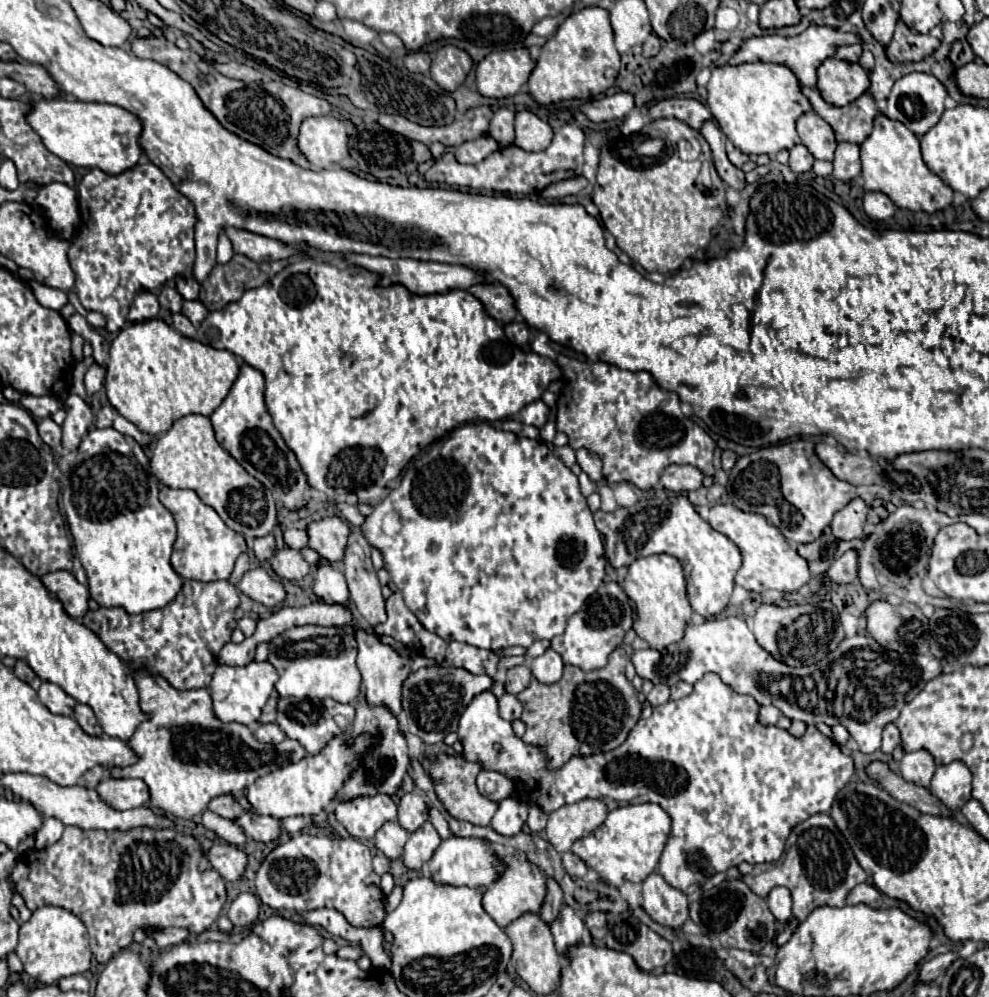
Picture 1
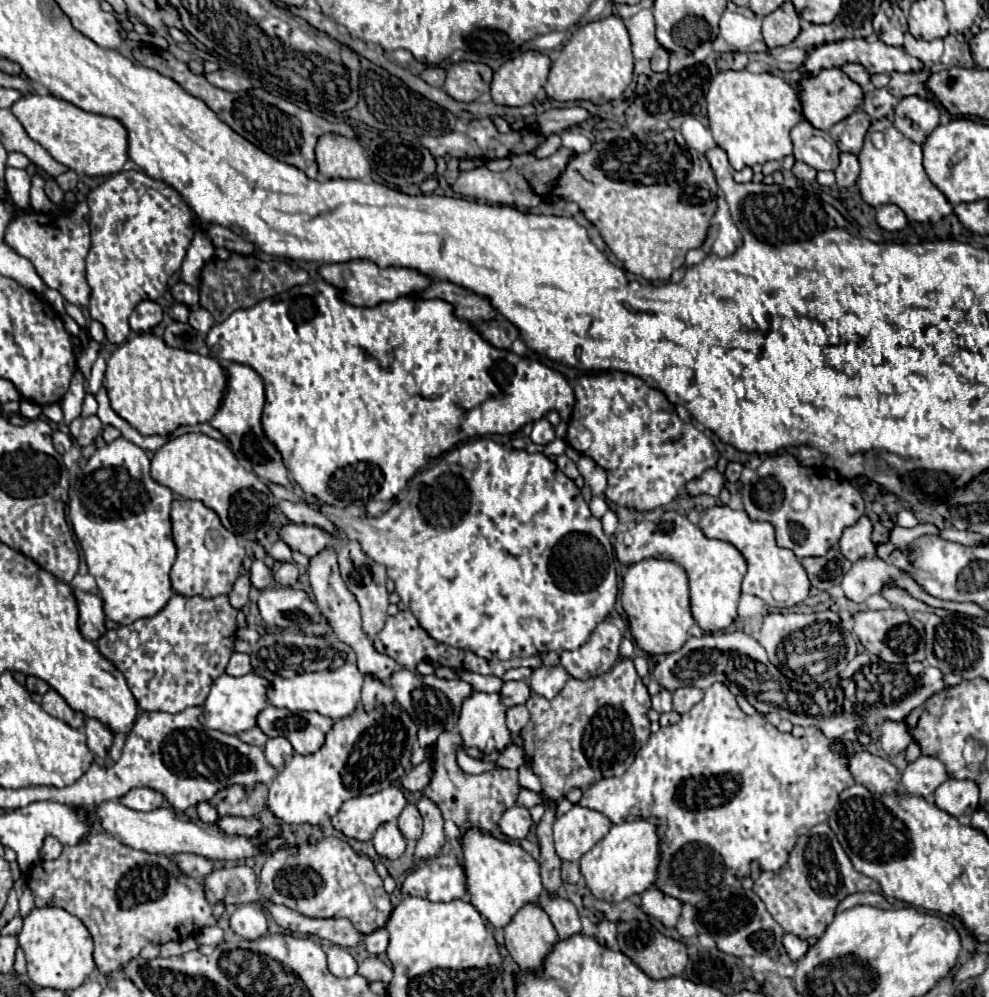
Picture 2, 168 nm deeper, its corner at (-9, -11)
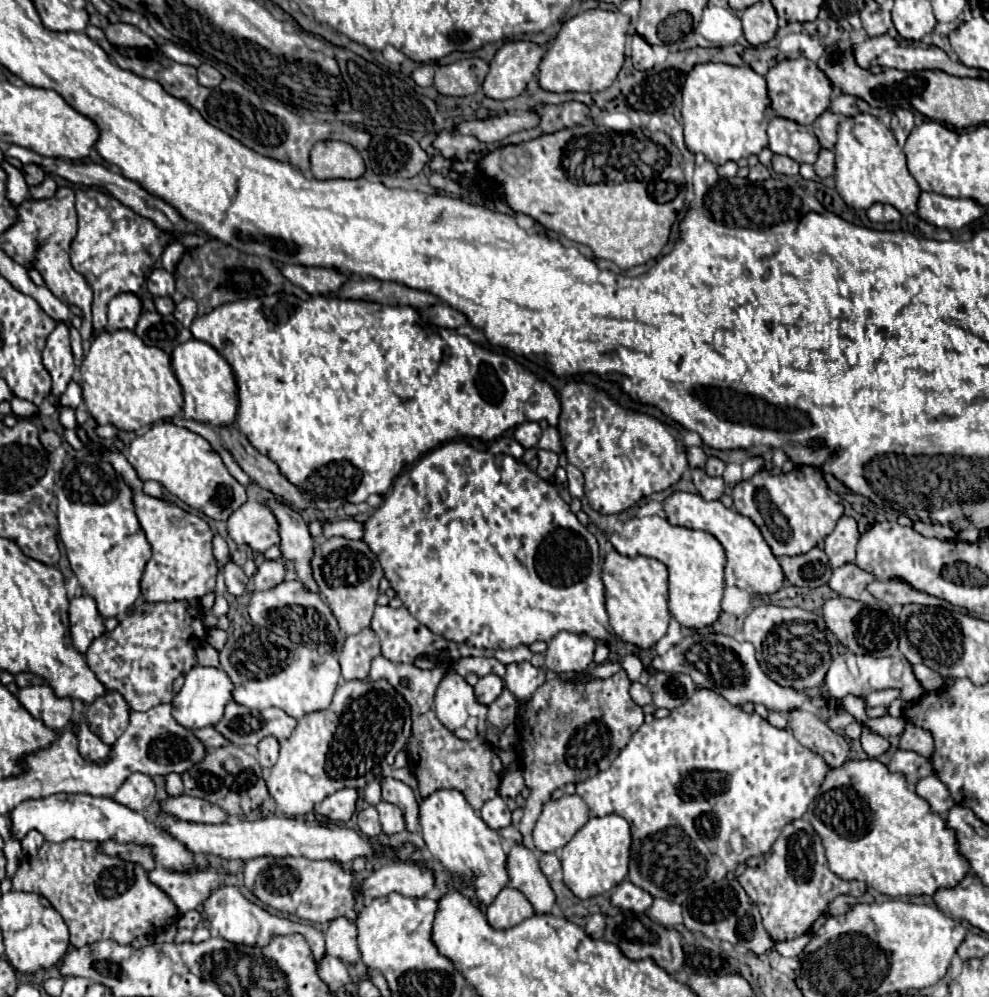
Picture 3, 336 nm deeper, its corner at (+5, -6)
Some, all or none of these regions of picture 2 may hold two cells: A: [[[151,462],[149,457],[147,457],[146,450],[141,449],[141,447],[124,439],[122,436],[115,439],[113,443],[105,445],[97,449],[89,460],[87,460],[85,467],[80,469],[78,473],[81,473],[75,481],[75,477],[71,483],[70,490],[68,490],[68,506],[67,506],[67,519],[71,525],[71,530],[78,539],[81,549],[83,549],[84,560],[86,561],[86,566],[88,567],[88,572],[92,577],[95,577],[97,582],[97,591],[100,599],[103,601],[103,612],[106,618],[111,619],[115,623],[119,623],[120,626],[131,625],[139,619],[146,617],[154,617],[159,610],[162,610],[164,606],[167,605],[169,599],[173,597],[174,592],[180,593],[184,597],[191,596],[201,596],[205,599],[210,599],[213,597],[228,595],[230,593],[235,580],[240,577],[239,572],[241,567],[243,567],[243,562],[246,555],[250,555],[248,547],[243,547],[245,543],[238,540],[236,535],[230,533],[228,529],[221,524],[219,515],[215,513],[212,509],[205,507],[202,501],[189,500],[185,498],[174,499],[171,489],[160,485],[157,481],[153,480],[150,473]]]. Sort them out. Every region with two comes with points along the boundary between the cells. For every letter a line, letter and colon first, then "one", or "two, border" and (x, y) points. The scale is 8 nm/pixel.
A: two, border (175, 499), (170, 505), (170, 522), (176, 556), (169, 573), (174, 591)

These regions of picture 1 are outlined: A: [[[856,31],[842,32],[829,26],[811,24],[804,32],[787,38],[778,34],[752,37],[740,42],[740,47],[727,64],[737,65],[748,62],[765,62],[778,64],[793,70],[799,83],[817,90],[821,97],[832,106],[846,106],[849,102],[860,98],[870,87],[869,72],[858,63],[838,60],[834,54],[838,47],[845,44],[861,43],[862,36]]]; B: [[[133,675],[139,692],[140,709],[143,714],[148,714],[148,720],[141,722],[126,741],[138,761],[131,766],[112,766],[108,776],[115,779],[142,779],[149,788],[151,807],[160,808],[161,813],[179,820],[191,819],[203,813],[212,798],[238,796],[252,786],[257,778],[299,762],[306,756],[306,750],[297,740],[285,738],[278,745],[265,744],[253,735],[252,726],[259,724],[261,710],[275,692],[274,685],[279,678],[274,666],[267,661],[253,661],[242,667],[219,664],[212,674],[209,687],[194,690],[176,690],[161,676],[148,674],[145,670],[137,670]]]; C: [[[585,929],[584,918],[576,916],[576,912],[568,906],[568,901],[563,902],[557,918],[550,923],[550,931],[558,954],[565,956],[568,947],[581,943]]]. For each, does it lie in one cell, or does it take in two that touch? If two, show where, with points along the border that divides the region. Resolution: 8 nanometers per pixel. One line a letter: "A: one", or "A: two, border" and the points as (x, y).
A: two, border (833, 57), (828, 57), (817, 68), (815, 89)
B: two, border (208, 688), (211, 709), (220, 720), (243, 723), (251, 728)
C: one

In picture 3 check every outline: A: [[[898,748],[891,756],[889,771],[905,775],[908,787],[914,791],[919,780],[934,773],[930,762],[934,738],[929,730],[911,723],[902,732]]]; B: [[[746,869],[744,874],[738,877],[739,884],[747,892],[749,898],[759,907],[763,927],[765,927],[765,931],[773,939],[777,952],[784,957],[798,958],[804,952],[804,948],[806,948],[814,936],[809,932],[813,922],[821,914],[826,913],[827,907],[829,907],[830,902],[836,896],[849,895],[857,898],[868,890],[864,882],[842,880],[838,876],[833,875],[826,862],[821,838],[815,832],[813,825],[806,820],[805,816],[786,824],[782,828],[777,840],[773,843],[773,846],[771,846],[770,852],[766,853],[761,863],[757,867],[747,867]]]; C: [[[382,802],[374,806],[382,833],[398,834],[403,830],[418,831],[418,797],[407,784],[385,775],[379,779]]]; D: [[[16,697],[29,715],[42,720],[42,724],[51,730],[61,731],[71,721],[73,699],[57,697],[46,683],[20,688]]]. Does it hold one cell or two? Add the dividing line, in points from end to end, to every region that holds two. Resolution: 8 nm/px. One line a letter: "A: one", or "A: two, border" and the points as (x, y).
A: two, border (899, 749), (916, 751), (929, 759)
B: two, border (809, 932), (791, 938), (774, 943)
C: two, border (382, 801), (393, 803), (400, 810), (406, 828)
D: one

